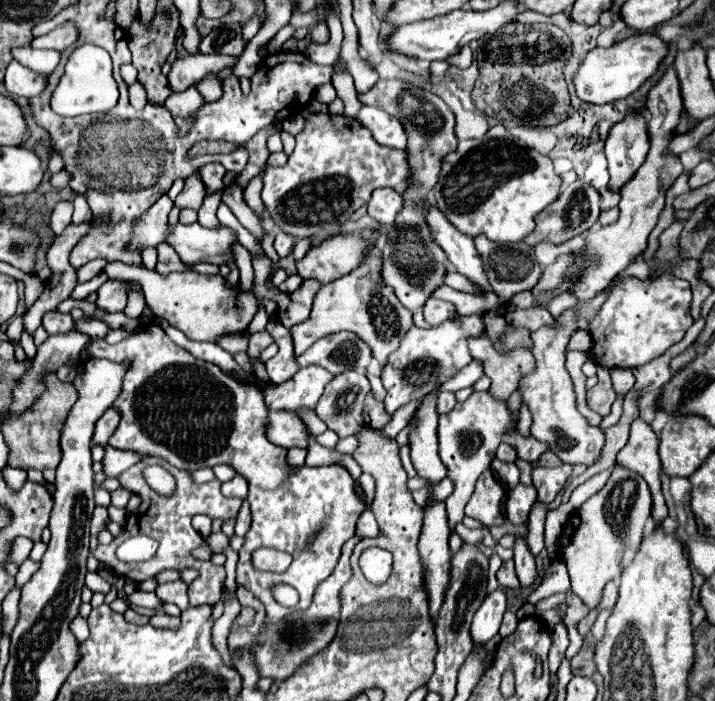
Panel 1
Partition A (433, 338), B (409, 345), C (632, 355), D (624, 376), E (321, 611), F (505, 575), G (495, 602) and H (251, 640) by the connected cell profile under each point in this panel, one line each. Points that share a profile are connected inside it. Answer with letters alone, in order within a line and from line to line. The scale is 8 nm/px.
A B
C
D
E H
F
G

